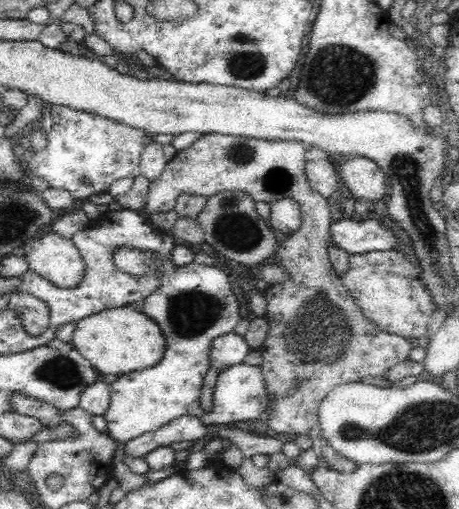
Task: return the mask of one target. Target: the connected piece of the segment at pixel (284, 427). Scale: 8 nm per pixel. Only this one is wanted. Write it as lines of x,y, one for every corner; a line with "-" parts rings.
216,133
206,134
202,136
198,136
198,140
192,144
189,148
178,151
176,156
166,164
166,168
164,168
164,172
160,174
160,180
154,180
154,182
150,182
147,192
146,204
137,210
140,217
144,219
148,219
152,214
170,212
174,209
178,196
183,192
186,194
198,194
198,196
205,196
207,199
210,196
215,196
218,192
224,192
226,190
239,190
244,194
247,194
252,198
254,203
264,202
266,204
272,204
277,202
278,200
283,199
292,199
296,201
296,203
300,204
301,214
302,214
302,228
298,229
296,234
289,235
288,237
283,239
283,244
279,246
274,252
274,256
272,256
272,262
276,263
284,267
284,269
290,272
290,278
288,280
284,280
281,282
278,288
272,288
263,291
263,294
266,299
266,312
265,316
268,319
269,333
266,335
265,341
258,349
260,354
262,355
262,363
260,365
261,371
263,374
263,379
265,380
266,392
268,393
268,400
270,406
270,414
268,415
267,424
269,425
269,430
273,433
273,435
286,438
291,438
297,434
306,434
312,437
312,447
316,452
317,456
325,456
327,458
327,468
332,468
336,471
340,472
352,472
356,470
356,467
359,465
354,462
348,460
346,457
339,455
331,446
330,443
324,437
324,433
322,433
322,429
320,429
320,421
318,420
318,410
320,410
320,404
322,401
328,396
328,393
336,388
339,384
346,384
351,382
358,382
364,376
380,376
383,372
390,370
392,366
396,366
399,362
406,361
406,357
409,356
409,352
412,349
410,344
410,340
404,337
390,335
383,330
380,330
372,320
368,319
366,315
364,315
364,311
360,309
360,306
356,304
356,301
350,295
350,291
348,291
348,287
344,286
344,281
340,279
339,274
334,270
332,266
329,254
328,254
328,246
329,242
329,234
330,227
332,224
332,218
330,215
332,212
330,211
330,207
328,204
328,200
321,196
320,193
314,190
308,182
306,178
303,166
304,166
304,153
306,152
307,147
302,142
296,141
288,141
288,140
258,140
258,139
250,139
246,137
236,137
229,135
220,135

